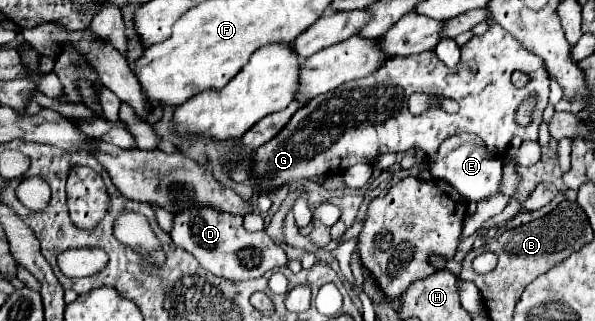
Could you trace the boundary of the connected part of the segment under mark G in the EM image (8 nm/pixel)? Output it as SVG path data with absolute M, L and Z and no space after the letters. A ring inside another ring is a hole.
M490 21L490 29L488 33L484 33L482 37L472 37L464 47L462 47L462 57L460 63L456 67L446 67L434 51L426 51L426 53L418 53L418 55L410 55L410 57L392 57L388 61L382 63L380 69L376 69L374 73L362 77L362 79L354 79L348 81L340 87L336 87L334 91L328 91L326 95L320 95L316 99L312 99L310 103L302 105L286 123L286 127L274 135L274 139L270 139L268 143L264 143L262 147L258 147L252 155L252 175L258 181L258 187L262 193L272 193L292 181L298 179L308 179L316 185L324 185L328 179L342 175L346 169L350 169L356 163L372 163L378 155L382 153L398 153L398 151L408 151L412 147L422 149L426 155L434 153L434 149L438 149L438 145L446 139L452 137L454 133L474 133L478 135L486 147L496 153L502 155L506 153L506 149L510 147L512 137L520 137L520 139L530 139L530 141L538 141L538 125L542 121L542 111L546 109L549 102L549 79L544 68L544 61L540 57L528 57L528 49L520 49L520 43L506 33L500 25L494 25L494 21ZM512 71L524 71L532 77L532 81L528 83L528 87L524 89L516 89L510 81ZM412 93L434 93L436 97L446 97L446 99L454 99L460 109L456 113L446 113L446 111L424 111L420 115L412 115L406 107L408 107L408 97ZM530 95L536 95L536 107L532 113L532 121L528 127L522 127L514 121L516 109L518 105L528 99Z

